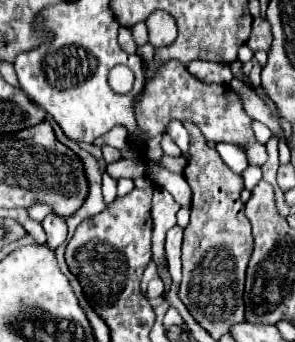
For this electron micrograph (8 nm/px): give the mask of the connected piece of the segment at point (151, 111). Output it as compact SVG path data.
M171 60L157 70L155 78L145 88L143 100L135 106L135 120L137 120L137 130L139 130L137 140L145 144L147 140L163 134L167 122L173 118L181 122L193 122L201 130L205 140L209 142L233 142L233 144L245 146L249 164L253 166L261 166L267 160L265 146L255 142L253 130L251 130L251 118L245 114L237 94L229 86L205 84L197 80L177 60Z

